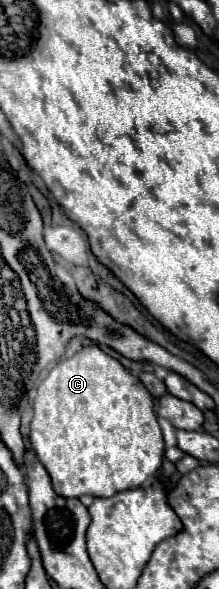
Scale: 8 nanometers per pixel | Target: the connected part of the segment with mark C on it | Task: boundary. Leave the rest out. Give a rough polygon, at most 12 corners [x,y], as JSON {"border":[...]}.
{"border":[[99,346],[53,362],[31,446],[63,498],[139,488],[153,398]]}

